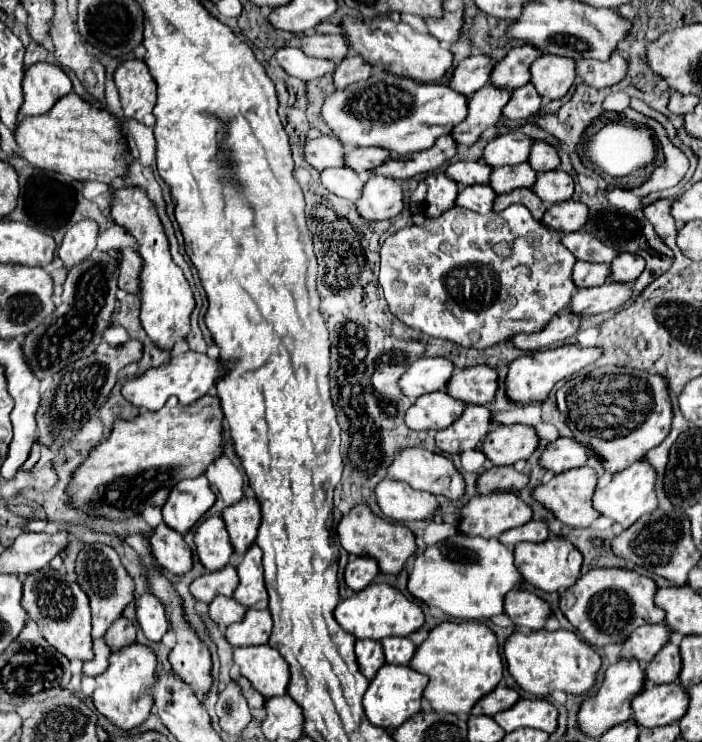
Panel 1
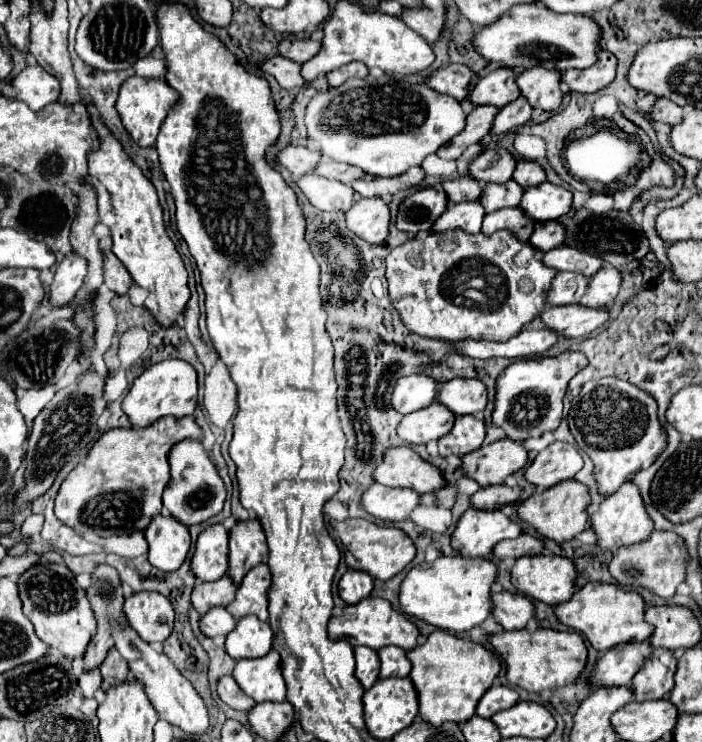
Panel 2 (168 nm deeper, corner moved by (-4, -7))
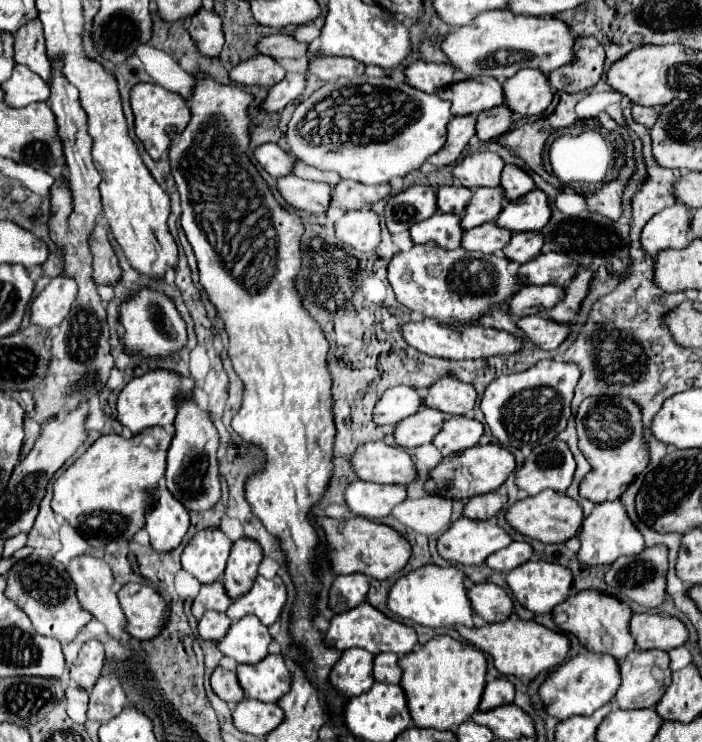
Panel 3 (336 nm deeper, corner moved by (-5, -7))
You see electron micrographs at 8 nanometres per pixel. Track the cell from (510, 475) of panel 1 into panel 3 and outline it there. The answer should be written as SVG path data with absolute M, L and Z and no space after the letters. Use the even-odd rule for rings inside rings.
M487 492L483 496L473 496L463 510L463 516L471 520L489 520L499 514L499 510L505 506L507 496L499 492Z

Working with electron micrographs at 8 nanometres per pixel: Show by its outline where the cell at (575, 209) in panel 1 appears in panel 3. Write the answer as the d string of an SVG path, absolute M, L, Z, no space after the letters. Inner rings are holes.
M515 232L503 254L517 264L525 264L527 260L539 256L541 248L543 248L543 236L539 236L539 232L523 232L523 234Z

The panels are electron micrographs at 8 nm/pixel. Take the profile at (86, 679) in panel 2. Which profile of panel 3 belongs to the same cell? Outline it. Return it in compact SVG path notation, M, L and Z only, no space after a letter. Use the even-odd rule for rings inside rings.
M71 684L65 692L67 692L67 700L69 700L67 714L71 716L73 722L81 722L83 724L87 720L87 716L85 716L87 702L89 702L87 690L85 688L75 688L75 684Z

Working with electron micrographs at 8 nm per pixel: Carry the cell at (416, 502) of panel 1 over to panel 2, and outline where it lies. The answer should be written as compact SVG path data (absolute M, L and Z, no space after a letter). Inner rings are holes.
M374 482L362 494L362 508L374 518L386 522L406 520L418 504L420 496L410 488L390 488Z

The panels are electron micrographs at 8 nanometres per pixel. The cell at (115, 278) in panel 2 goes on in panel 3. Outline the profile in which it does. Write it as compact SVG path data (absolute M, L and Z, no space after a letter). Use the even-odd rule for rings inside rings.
M97 226L91 234L91 252L93 252L93 280L97 284L115 286L121 280L123 270L103 226Z

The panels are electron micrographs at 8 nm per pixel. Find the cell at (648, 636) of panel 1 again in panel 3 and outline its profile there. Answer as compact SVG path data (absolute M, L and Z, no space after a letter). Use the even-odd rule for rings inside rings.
M581 652L579 656L561 664L541 686L539 694L549 714L559 720L567 720L569 716L581 714L589 716L603 704L611 702L619 688L619 662L609 654L595 654L595 652Z

